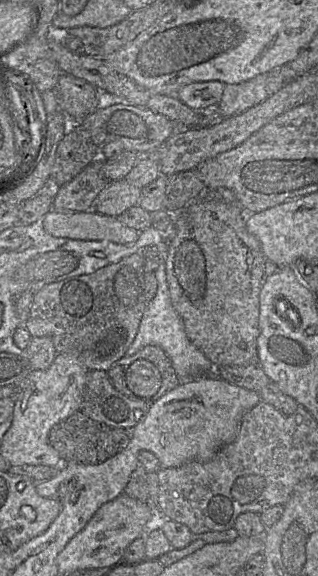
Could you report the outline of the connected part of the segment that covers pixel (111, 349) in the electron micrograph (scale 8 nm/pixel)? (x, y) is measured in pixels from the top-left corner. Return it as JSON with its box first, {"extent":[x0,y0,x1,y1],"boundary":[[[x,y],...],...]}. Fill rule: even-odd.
{"extent":[24,253,149,372],"boundary":[[[134,253],[93,274],[45,286],[34,295],[24,326],[32,338],[51,338],[56,352],[75,350],[88,371],[108,372],[132,344],[149,303],[144,296],[144,260]]]}

